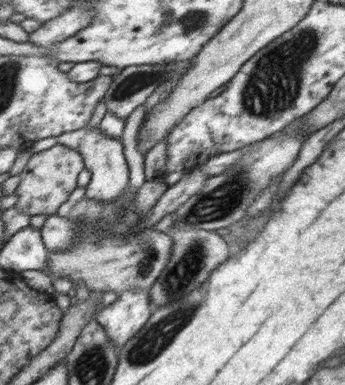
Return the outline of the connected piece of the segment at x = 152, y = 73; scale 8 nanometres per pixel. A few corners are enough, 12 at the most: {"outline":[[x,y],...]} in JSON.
{"outline":[[191,60],[122,68],[102,101],[125,120]]}

